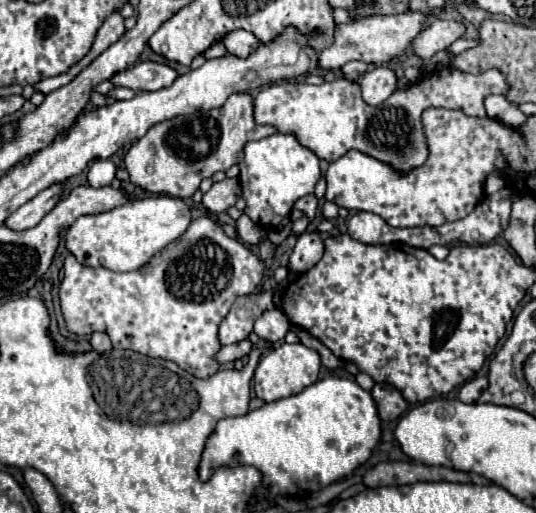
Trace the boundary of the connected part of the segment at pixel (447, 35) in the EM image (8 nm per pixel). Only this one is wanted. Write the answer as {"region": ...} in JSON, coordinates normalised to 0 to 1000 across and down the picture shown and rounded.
{"region":[[[804,35],[800,47],[774,70],[767,86],[767,101],[789,117],[808,113],[815,101],[830,97],[841,82],[868,66],[868,51],[849,39]]]}

